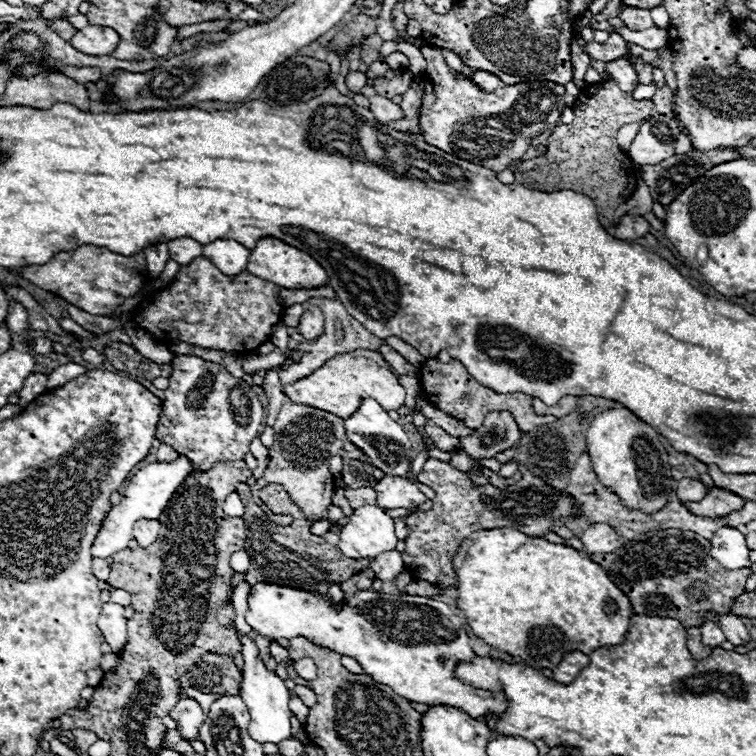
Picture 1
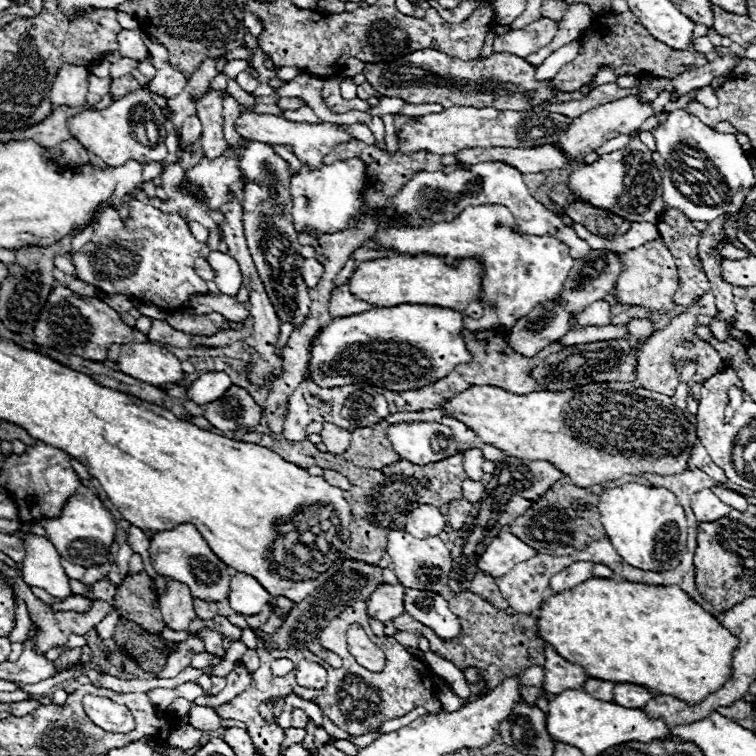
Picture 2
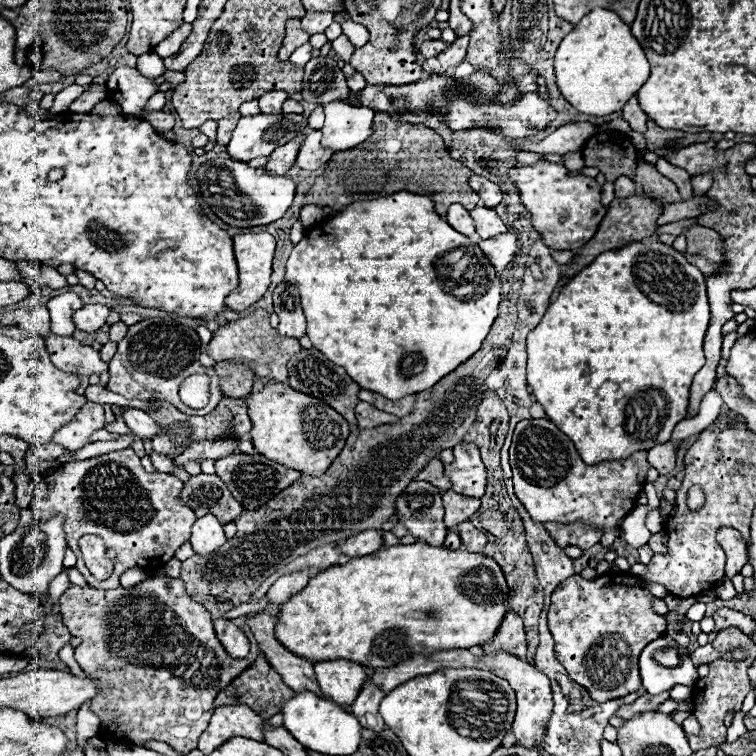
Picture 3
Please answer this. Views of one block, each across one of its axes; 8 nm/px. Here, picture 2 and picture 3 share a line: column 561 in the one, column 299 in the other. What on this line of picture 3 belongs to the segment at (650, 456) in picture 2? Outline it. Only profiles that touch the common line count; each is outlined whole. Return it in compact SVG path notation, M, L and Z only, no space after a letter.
M270 382L260 392L246 398L248 416L252 420L252 442L268 460L300 470L302 474L322 476L334 458L342 452L350 434L348 422L328 404L282 382Z

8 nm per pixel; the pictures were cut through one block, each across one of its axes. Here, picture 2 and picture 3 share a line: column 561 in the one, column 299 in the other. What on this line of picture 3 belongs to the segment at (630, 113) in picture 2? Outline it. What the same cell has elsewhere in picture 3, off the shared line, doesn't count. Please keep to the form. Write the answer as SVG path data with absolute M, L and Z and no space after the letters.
M298 136L296 140L276 148L270 158L268 158L268 164L264 166L264 170L272 176L284 176L292 166L294 166L294 160L296 160L296 154L298 154L298 148L302 146L300 142L304 140L304 136Z

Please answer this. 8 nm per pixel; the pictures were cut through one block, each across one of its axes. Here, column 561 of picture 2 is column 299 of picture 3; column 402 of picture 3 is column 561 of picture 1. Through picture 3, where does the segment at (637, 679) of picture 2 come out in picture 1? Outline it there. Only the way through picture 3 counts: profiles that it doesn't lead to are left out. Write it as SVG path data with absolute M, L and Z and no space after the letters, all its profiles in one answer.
M494 528L470 534L460 542L452 566L458 576L456 606L464 612L470 630L486 644L510 656L518 656L532 668L552 670L570 650L588 654L600 646L622 642L630 616L634 616L630 600L586 554L572 546L552 544L544 538L522 534L514 528Z

